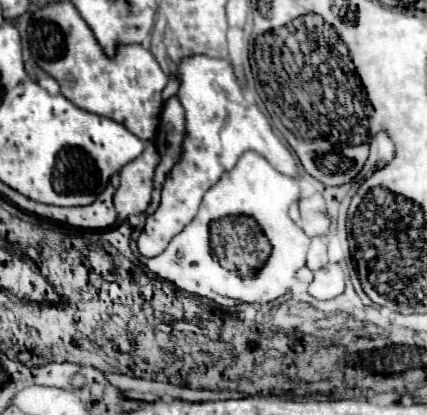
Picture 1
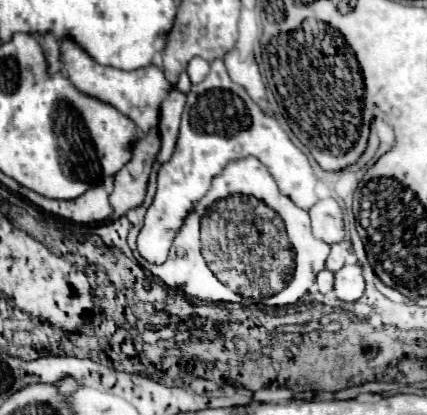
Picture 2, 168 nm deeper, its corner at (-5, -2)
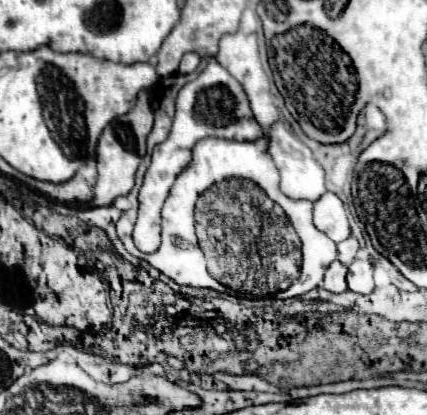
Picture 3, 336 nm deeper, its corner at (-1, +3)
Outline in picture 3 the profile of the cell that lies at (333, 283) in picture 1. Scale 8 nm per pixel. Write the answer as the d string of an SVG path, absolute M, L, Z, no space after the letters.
M356 259L348 265L348 289L358 293L374 291L374 265L370 259Z

